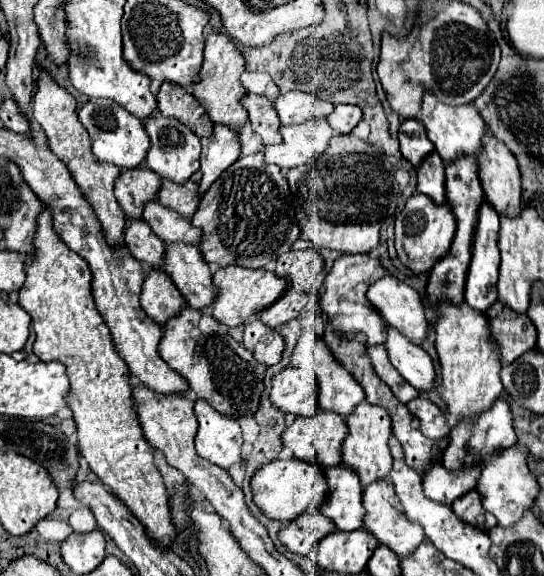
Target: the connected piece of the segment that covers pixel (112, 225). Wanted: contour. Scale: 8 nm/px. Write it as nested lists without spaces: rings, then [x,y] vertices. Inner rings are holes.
[[[42,72],[40,80],[38,80],[38,90],[32,98],[32,116],[46,132],[48,148],[70,170],[82,196],[92,206],[92,210],[102,226],[102,234],[104,234],[106,242],[112,248],[122,248],[124,246],[122,234],[124,234],[126,216],[124,216],[124,210],[120,208],[118,200],[114,198],[114,180],[120,174],[120,168],[116,168],[108,162],[100,162],[92,154],[92,142],[88,138],[88,132],[84,130],[84,126],[80,124],[80,120],[76,116],[76,100],[64,88],[60,88],[46,72]]]

